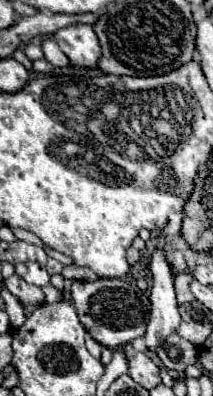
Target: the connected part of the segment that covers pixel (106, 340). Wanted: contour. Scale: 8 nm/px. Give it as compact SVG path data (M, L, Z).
M101 278L95 282L73 282L71 298L89 336L105 348L115 350L119 346L131 344L135 338L145 334L149 320L149 298L131 280Z

